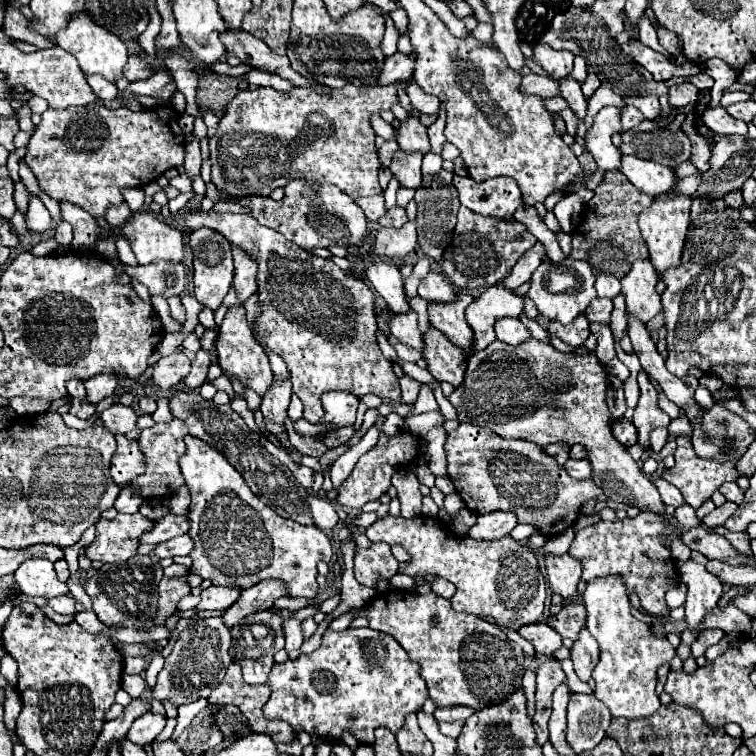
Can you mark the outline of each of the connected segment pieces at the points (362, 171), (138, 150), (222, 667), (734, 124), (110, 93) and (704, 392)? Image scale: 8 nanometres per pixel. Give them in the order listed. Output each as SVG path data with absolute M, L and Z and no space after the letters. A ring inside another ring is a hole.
M392 83L392 85L378 85L378 87L354 87L354 85L346 85L342 89L330 89L330 95L320 95L320 93L314 93L314 91L308 91L308 89L294 89L292 93L280 93L280 91L274 91L272 87L260 87L260 89L254 89L254 91L240 91L226 107L224 115L220 117L218 121L218 129L216 129L216 135L210 139L210 161L212 161L212 183L232 195L232 197L244 197L244 195L270 195L274 189L278 187L286 187L286 183L294 181L294 179L300 179L300 181L308 181L308 183L330 183L330 185L336 185L338 189L342 189L344 193L348 193L352 199L356 197L370 197L370 195L378 195L382 193L380 185L378 185L378 171L380 171L380 161L378 161L378 155L376 155L375 139L376 133L370 125L370 117L374 113L380 113L380 111L386 111L386 109L392 109L392 105L398 103L398 83ZM296 149L304 149L304 171L300 171L300 153L296 153Z
M100 101L80 109L48 109L42 113L42 121L36 125L26 145L24 161L36 175L38 185L46 195L60 203L74 203L88 211L92 217L106 217L110 207L124 203L122 189L144 187L164 175L164 171L184 165L184 133L178 127L178 113L171 105L145 108L142 113L132 113L126 107L108 111L100 107Z
M220 617L198 619L190 623L180 633L172 653L166 657L166 663L158 673L158 681L152 689L152 699L170 701L174 707L180 707L200 697L208 697L220 685L228 665L232 663L228 655L228 645L230 645L230 629L220 621Z
M716 107L716 109L708 109L702 115L702 121L706 127L710 127L714 133L726 133L726 135L742 135L748 137L748 125L740 119L734 119L732 115L728 115L728 111L724 107Z
M92 75L92 77L86 77L86 81L88 81L88 85L92 87L92 91L94 91L100 99L104 99L104 101L112 101L112 99L118 97L118 89L116 89L116 85L110 83L110 81L104 81L104 77L96 77L96 75Z
M701 385L697 387L694 397L699 404L703 405L707 409L711 409L712 406L715 404L715 401L713 400L711 393Z

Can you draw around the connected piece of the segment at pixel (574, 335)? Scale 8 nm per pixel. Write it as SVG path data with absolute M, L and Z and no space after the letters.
M580 317L576 321L572 321L572 325L550 325L548 333L562 339L566 345L570 347L580 347L584 345L584 341L590 337L590 329L588 329L588 319Z

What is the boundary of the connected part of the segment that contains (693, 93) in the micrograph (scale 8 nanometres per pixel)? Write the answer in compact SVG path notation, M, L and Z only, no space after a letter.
M680 83L680 85L674 85L670 87L670 103L674 107L686 107L686 105L694 105L696 99L698 99L698 87L694 87L692 83Z

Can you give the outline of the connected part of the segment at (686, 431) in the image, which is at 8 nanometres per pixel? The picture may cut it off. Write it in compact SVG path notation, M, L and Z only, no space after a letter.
M680 411L680 417L674 419L670 425L668 425L668 433L674 435L674 437L682 437L682 435L692 435L694 429L688 421L688 417L684 415L684 411Z

